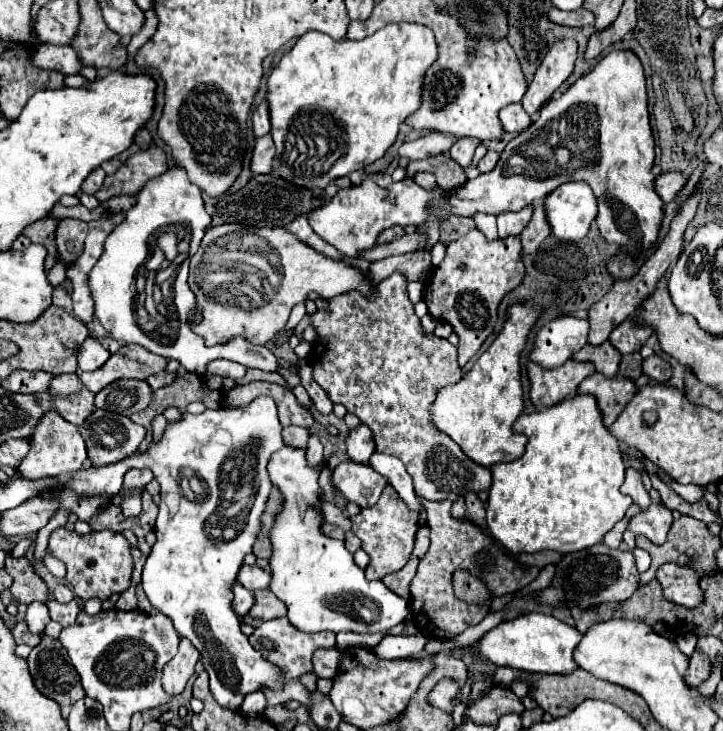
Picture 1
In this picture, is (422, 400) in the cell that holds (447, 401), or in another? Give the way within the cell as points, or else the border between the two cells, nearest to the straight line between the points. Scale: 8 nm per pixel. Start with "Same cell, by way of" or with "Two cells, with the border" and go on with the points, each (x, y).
Two cells, with the border (464, 375), (458, 383), (443, 387), (439, 391), (434, 406), (432, 406), (432, 420), (435, 427), (455, 440)

